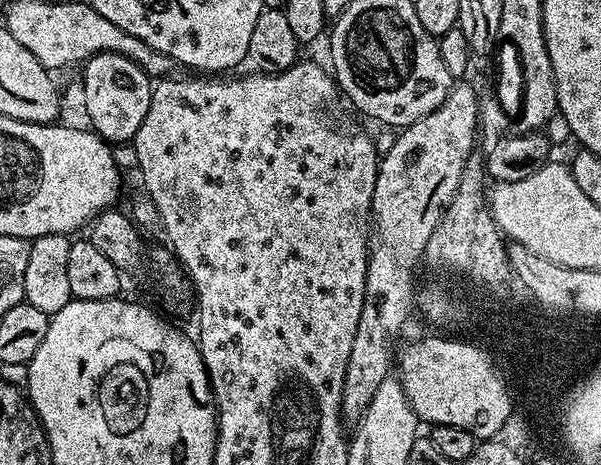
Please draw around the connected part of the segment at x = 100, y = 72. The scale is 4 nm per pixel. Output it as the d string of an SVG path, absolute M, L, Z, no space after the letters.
M99 53L90 57L82 66L83 72L83 105L87 108L90 128L98 133L104 141L130 142L135 136L137 127L141 127L141 119L145 119L145 111L149 111L152 78L148 77L137 63L133 63L120 53Z

